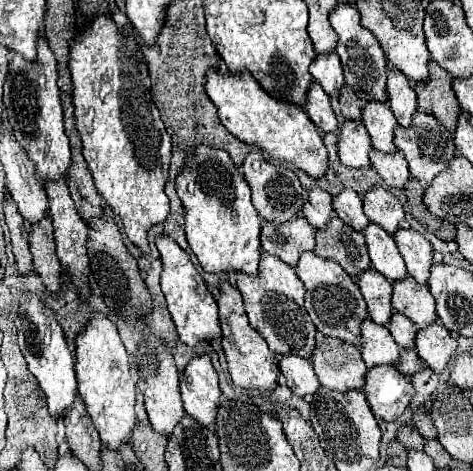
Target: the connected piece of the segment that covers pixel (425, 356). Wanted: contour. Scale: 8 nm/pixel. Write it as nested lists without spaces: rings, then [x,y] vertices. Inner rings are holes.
[[[437,320],[417,332],[415,348],[421,360],[431,366],[433,372],[441,374],[447,368],[449,360],[457,354],[457,340],[451,338],[449,330]]]

